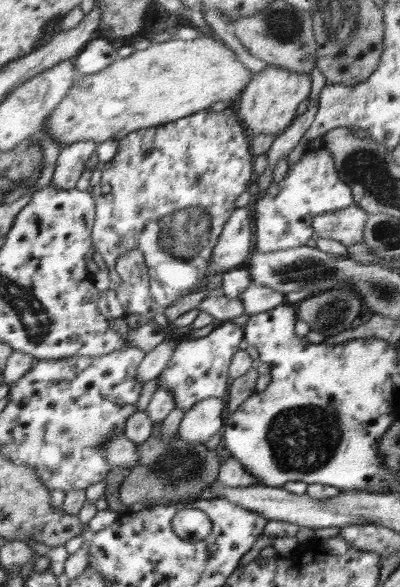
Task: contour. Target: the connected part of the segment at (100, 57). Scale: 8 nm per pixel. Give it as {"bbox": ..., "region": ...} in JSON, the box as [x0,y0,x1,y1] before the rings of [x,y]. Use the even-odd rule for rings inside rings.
{"bbox":[74,38,118,75],"region":[[[97,38],[89,40],[85,47],[74,58],[75,67],[79,75],[99,73],[118,60],[117,49],[113,47],[110,39]]]}

